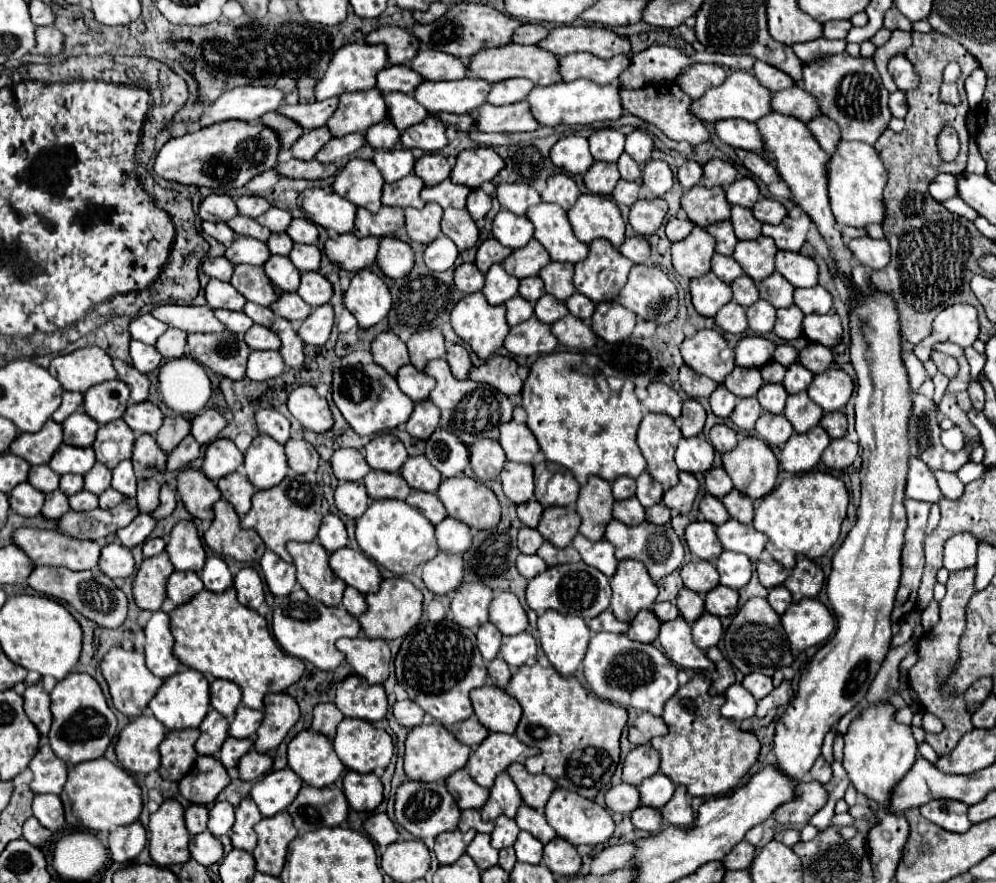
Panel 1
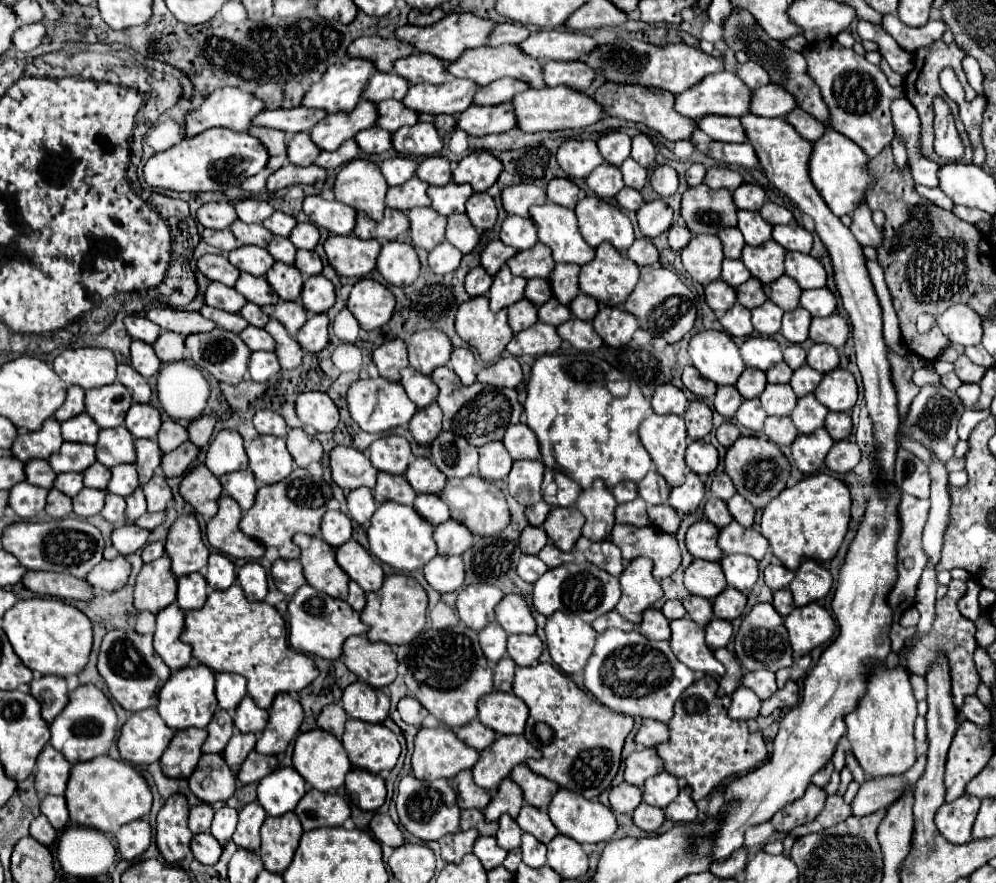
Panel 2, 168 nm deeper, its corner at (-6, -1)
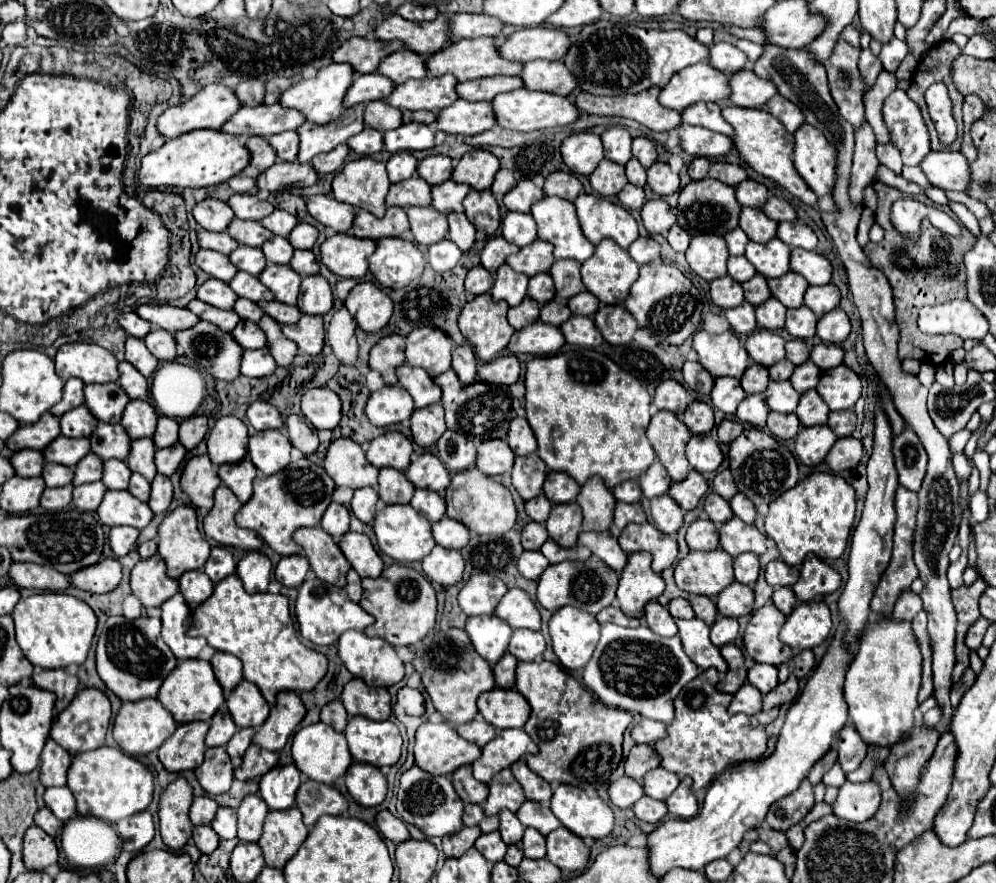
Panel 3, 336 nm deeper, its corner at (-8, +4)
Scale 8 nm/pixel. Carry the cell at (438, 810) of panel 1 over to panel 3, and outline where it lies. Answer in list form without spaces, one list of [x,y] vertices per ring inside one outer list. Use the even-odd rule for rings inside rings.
[[[412,766],[400,776],[398,786],[398,802],[396,810],[400,818],[408,824],[414,824],[420,828],[426,836],[446,836],[458,832],[462,824],[462,810],[464,802],[458,798],[458,794],[452,788],[452,782],[448,776],[432,776],[418,766]]]

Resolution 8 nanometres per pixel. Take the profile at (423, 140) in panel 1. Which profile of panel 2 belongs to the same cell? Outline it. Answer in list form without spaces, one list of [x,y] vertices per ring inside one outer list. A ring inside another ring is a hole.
[[[416,123],[412,127],[400,127],[392,133],[392,145],[404,155],[436,155],[444,147],[438,129],[432,123]]]

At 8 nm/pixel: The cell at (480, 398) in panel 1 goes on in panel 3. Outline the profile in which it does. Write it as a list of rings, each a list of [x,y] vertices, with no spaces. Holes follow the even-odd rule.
[[[448,370],[440,376],[434,378],[434,382],[442,388],[442,406],[446,412],[446,426],[448,430],[456,430],[460,434],[468,434],[472,442],[482,444],[484,440],[492,438],[506,438],[508,424],[512,418],[518,416],[520,402],[514,404],[512,396],[508,392],[508,386],[498,386],[498,384],[486,384],[486,382],[476,382],[470,386],[464,386],[454,370]]]

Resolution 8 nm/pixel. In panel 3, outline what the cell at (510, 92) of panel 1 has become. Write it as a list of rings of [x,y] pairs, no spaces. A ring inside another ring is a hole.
[[[496,76],[496,78],[480,78],[480,80],[468,80],[468,82],[460,82],[456,86],[456,94],[464,100],[492,100],[496,94],[502,92],[510,92],[510,90],[518,90],[524,84],[520,82],[518,76]]]

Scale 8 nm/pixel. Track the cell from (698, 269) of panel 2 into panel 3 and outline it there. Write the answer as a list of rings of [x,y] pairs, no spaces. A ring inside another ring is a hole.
[[[700,234],[692,238],[686,250],[686,260],[690,268],[708,282],[714,278],[726,276],[728,248],[724,238],[714,234]]]

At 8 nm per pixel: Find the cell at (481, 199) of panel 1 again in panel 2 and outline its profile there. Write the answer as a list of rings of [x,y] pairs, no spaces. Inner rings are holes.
[[[474,193],[466,201],[466,215],[478,231],[486,231],[496,223],[496,203],[488,193]]]

